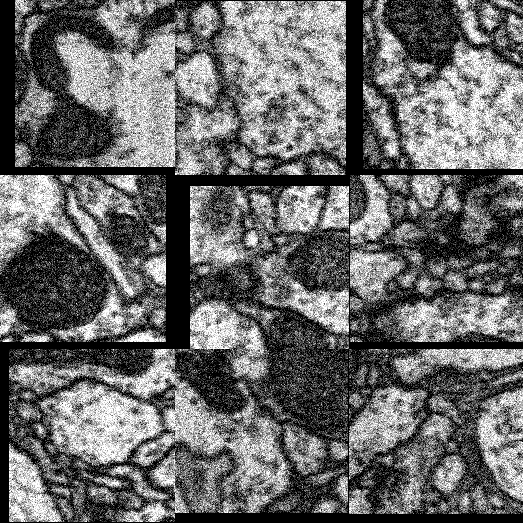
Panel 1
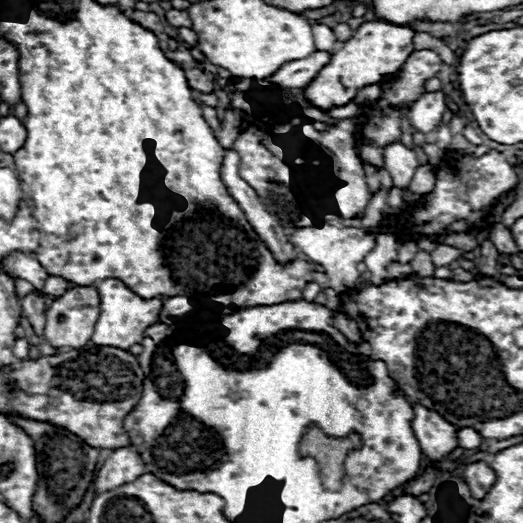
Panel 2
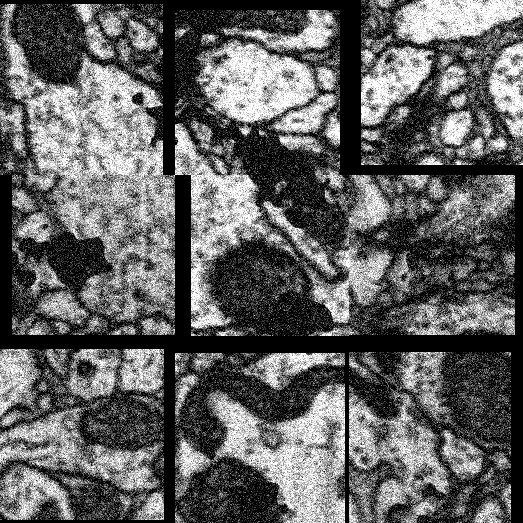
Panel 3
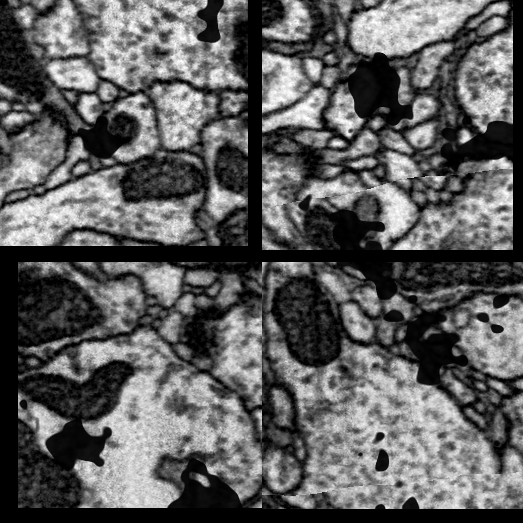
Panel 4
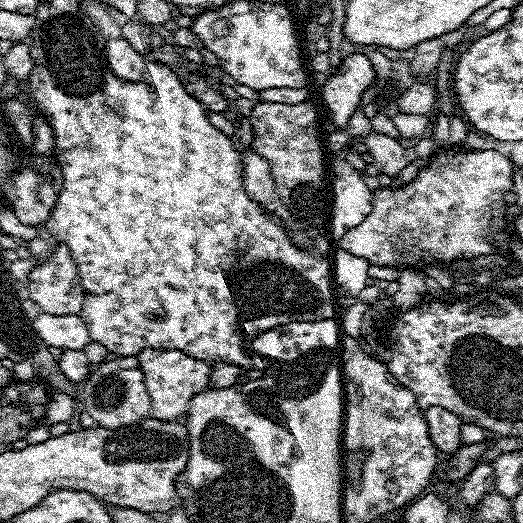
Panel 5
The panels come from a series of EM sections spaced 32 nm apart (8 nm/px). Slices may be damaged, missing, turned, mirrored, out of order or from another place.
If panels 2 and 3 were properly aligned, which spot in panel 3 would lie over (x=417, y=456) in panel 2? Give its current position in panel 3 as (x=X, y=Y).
(x=449, y=484)

